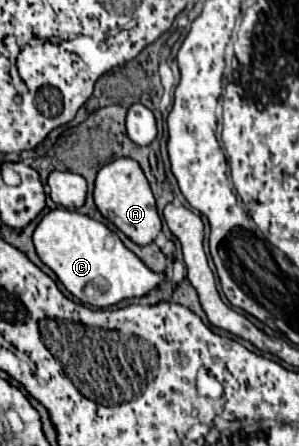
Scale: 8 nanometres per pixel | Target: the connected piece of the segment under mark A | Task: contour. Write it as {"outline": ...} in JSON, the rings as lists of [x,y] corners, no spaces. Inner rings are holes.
{"outline":[[[116,159],[104,165],[96,175],[94,201],[104,219],[114,223],[126,237],[130,237],[138,245],[148,245],[162,231],[162,221],[156,211],[156,201],[150,191],[150,185],[140,169],[140,165],[132,159]]]}

